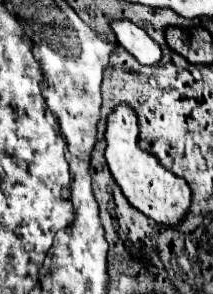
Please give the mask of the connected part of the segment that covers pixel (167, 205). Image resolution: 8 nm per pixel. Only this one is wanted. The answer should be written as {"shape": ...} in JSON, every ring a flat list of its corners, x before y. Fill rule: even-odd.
{"shape":[[117,104,111,110,107,118,105,142,105,160,129,204,143,212,147,218,155,220,157,224,175,226,189,210,191,190,183,178,169,172,151,152,139,146,139,118,129,104]]}

